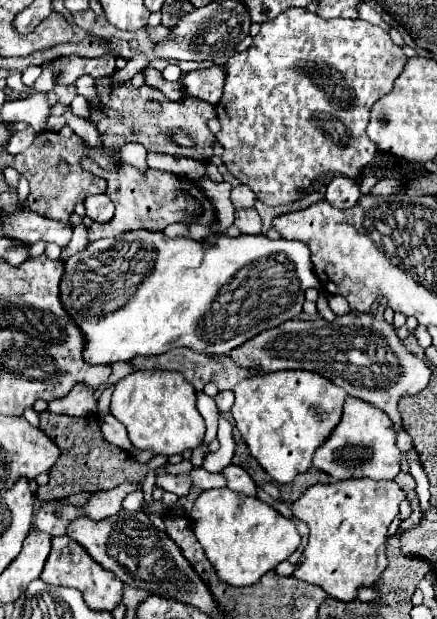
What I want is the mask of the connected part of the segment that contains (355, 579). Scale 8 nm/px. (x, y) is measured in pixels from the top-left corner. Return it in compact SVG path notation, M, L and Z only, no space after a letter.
M370 478L340 480L332 484L314 484L300 500L292 504L298 520L310 528L308 546L294 570L294 578L320 586L328 596L352 602L360 588L376 586L386 560L388 526L400 512L400 502L406 498L394 482L376 482Z

